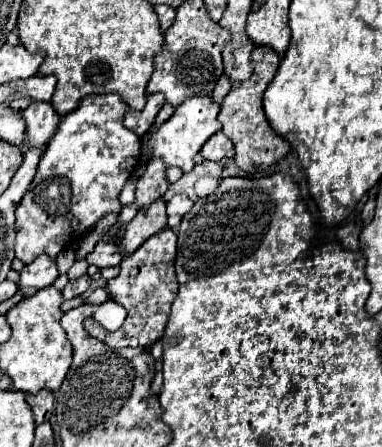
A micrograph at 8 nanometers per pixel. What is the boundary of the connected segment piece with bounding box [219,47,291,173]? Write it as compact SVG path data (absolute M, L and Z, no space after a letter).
M255 47L253 51L253 75L251 79L243 83L235 83L229 95L221 103L221 113L219 121L223 123L223 133L233 139L235 143L235 163L243 171L253 171L253 169L267 169L273 163L279 163L287 153L289 153L289 143L281 135L277 135L263 111L263 91L275 77L275 71L279 67L281 55L273 51L271 47Z

